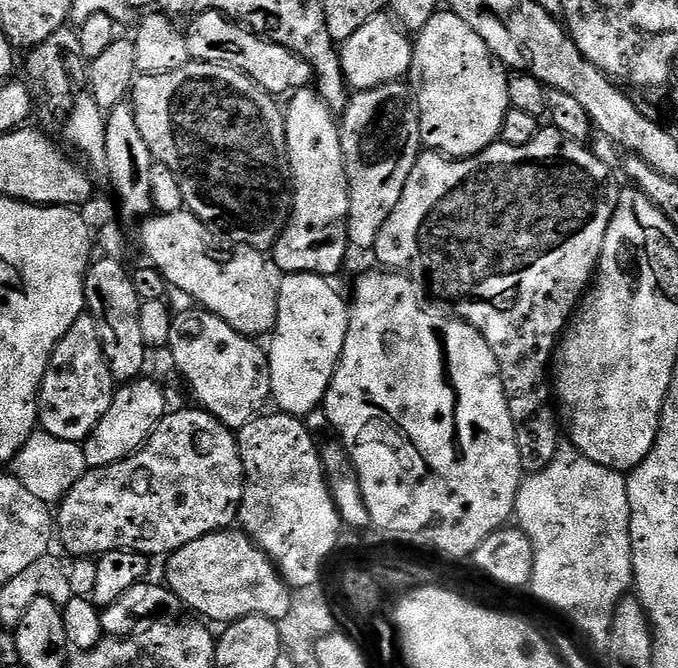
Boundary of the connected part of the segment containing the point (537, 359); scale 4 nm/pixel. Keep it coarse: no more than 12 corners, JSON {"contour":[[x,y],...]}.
{"contour":[[544,126],[421,151],[377,265],[494,350],[525,473],[618,195]]}

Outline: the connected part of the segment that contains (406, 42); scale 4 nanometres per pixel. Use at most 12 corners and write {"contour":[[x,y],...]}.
{"contour":[[382,11],[338,48],[353,93],[414,68],[414,40]]}

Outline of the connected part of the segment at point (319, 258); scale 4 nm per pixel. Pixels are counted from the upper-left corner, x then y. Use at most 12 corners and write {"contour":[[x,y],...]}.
{"contour":[[315,87],[284,125],[292,214],[281,273],[335,277],[350,252],[340,124]]}

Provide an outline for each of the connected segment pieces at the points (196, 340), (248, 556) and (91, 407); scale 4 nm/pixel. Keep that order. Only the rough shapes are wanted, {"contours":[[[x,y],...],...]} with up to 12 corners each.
{"contours":[[[201,306],[167,351],[193,401],[233,430],[272,394],[268,353]],[[240,530],[167,557],[181,605],[227,626],[279,621],[293,589]],[[96,320],[58,342],[38,424],[80,444],[110,410],[117,385]]]}

